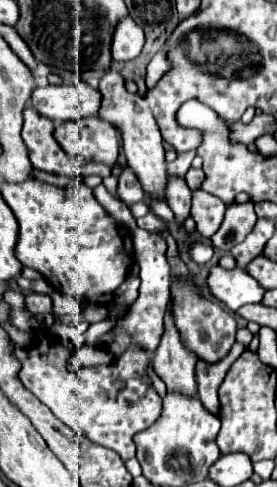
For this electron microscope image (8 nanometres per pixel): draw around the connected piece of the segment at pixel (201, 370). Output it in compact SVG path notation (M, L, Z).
M240 342L234 344L234 348L228 352L226 358L218 360L218 364L202 364L202 360L196 362L196 384L198 384L198 398L202 400L204 408L210 412L218 412L218 386L224 380L230 364L242 354L244 346Z

